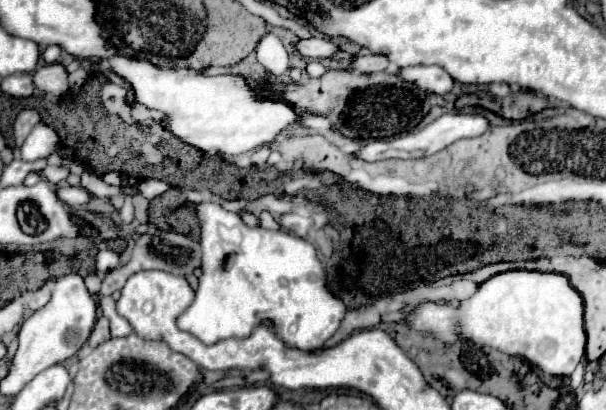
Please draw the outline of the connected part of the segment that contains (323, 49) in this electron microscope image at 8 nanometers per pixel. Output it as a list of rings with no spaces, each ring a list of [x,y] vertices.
[[[303,38],[295,42],[295,50],[309,60],[319,60],[319,58],[329,58],[337,50],[337,42],[325,40],[325,38]]]

